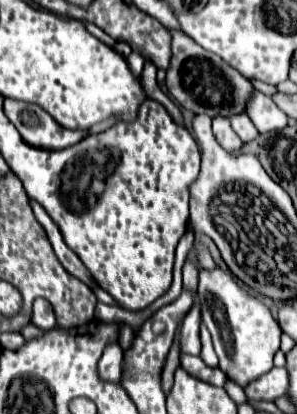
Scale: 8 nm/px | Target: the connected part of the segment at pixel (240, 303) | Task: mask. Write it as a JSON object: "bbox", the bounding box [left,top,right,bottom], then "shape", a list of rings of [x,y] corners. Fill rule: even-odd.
{"bbox":[197,267,281,387],"shape":[[[219,267],[199,269],[197,295],[201,303],[201,321],[211,333],[215,353],[219,357],[219,369],[241,387],[267,373],[273,367],[273,355],[279,349],[281,337],[281,327],[273,319],[271,311],[257,297],[247,293],[235,275]]]}

